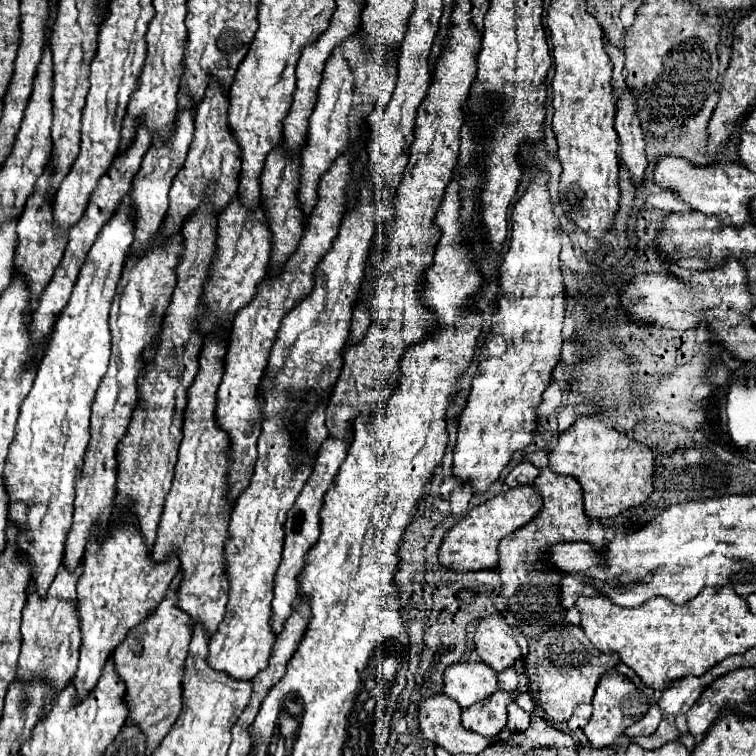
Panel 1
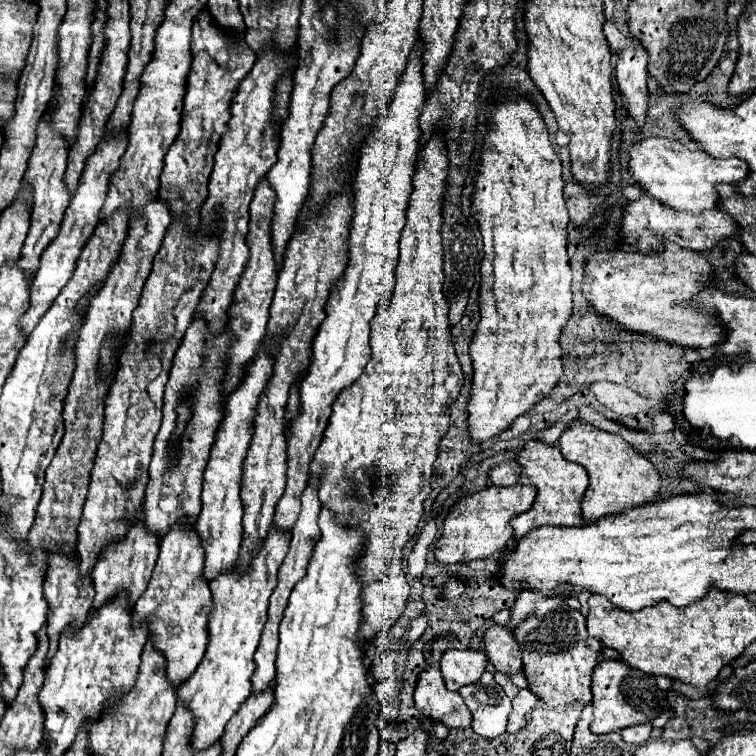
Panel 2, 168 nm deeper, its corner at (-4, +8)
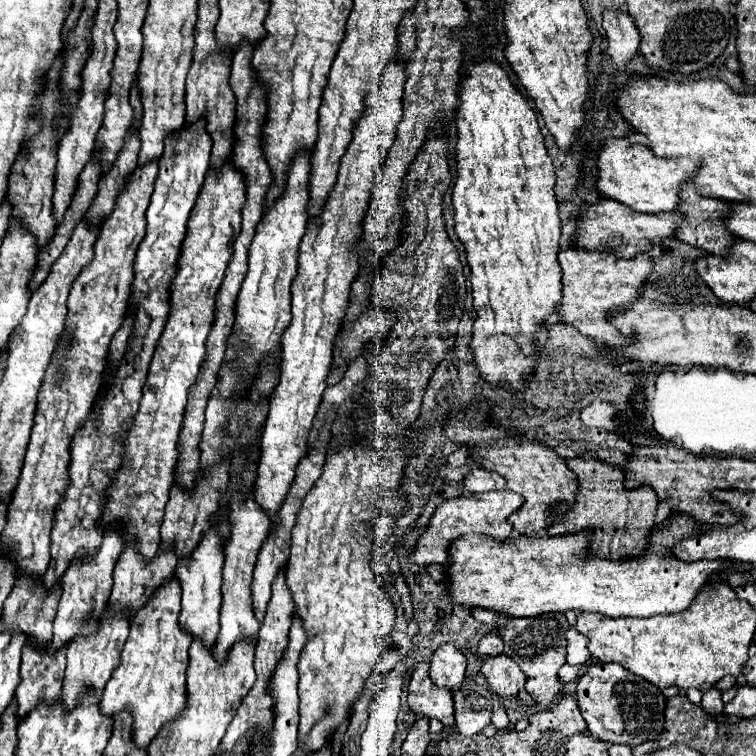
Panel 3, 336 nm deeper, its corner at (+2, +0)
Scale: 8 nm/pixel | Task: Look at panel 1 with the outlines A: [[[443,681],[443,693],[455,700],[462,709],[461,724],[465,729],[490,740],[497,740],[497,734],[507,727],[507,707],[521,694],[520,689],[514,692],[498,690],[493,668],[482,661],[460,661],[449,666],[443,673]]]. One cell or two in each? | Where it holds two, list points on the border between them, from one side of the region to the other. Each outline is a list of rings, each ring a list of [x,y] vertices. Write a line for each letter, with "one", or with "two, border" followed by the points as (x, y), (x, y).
A: two, border (498, 690), (480, 699), (462, 709)

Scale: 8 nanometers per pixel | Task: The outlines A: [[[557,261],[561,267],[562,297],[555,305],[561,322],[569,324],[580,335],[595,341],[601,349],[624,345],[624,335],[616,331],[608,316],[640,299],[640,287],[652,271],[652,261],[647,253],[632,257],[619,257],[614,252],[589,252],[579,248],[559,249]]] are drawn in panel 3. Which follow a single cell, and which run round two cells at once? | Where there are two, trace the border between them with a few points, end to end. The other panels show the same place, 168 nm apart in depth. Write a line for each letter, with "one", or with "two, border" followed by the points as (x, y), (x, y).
A: one

